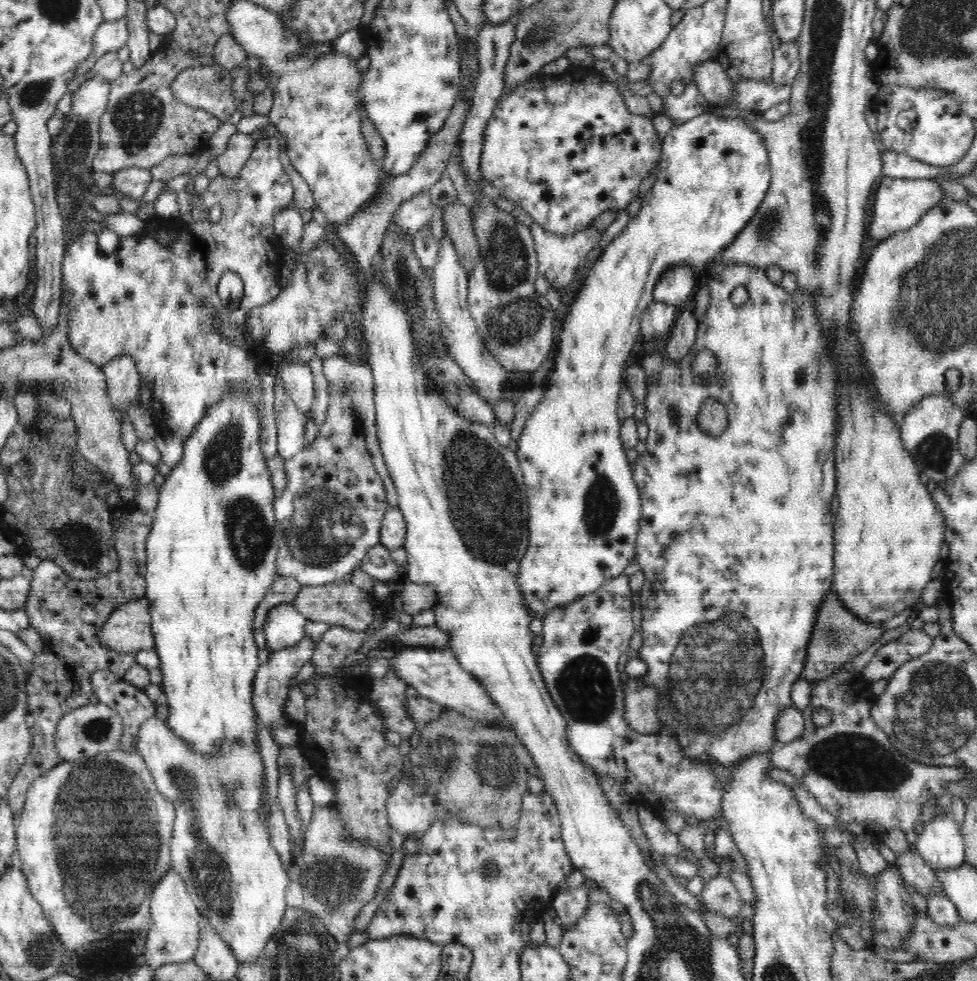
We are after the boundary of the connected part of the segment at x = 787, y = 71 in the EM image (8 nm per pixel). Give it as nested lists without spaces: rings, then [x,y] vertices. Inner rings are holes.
[[[800,39],[775,44],[773,54],[772,81],[779,84],[792,84],[798,74],[800,60]]]

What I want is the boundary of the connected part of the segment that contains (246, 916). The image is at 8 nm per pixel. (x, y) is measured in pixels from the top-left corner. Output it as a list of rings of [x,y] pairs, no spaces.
[[[154,717],[147,718],[141,724],[137,736],[137,749],[142,759],[148,765],[156,789],[176,810],[176,817],[172,826],[172,840],[170,842],[171,866],[184,880],[191,899],[200,911],[203,918],[207,919],[222,937],[222,940],[232,949],[239,964],[254,964],[262,952],[268,940],[276,933],[287,909],[285,892],[291,883],[288,879],[284,864],[278,851],[271,845],[266,818],[267,810],[258,810],[258,818],[253,822],[248,821],[239,825],[232,821],[229,806],[227,806],[227,794],[223,793],[226,783],[234,787],[256,787],[263,791],[264,766],[259,754],[260,746],[254,741],[250,747],[242,747],[236,743],[236,739],[229,738],[230,745],[224,752],[220,751],[214,756],[207,756],[203,752],[194,749],[194,745],[186,743],[184,739],[172,733],[168,725]]]

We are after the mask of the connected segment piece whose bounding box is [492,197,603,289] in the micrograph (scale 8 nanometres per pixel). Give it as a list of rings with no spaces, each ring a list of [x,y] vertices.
[[[500,197],[498,200],[492,203],[496,208],[507,212],[515,217],[522,225],[527,224],[531,230],[534,239],[534,249],[536,249],[536,257],[538,257],[538,274],[544,276],[550,283],[552,289],[564,289],[569,288],[570,283],[574,280],[576,272],[584,262],[588,261],[590,254],[600,238],[602,233],[590,225],[586,230],[570,234],[570,235],[559,235],[556,233],[548,232],[543,226],[538,223],[531,221],[529,214],[517,204],[508,201],[506,198]]]

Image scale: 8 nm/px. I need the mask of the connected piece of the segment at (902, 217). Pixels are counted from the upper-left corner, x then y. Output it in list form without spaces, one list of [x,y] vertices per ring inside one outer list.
[[[883,177],[876,190],[873,201],[872,222],[869,235],[877,242],[885,241],[889,236],[914,226],[928,209],[934,208],[945,198],[945,191],[939,180],[921,180],[920,178]]]

